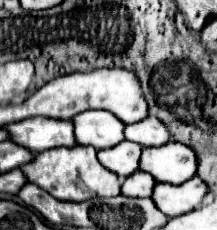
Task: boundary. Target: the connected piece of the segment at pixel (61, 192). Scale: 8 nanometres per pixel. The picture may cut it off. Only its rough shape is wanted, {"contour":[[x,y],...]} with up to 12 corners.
{"contour":[[92,146],[40,152],[22,168],[66,202],[120,196]]}

